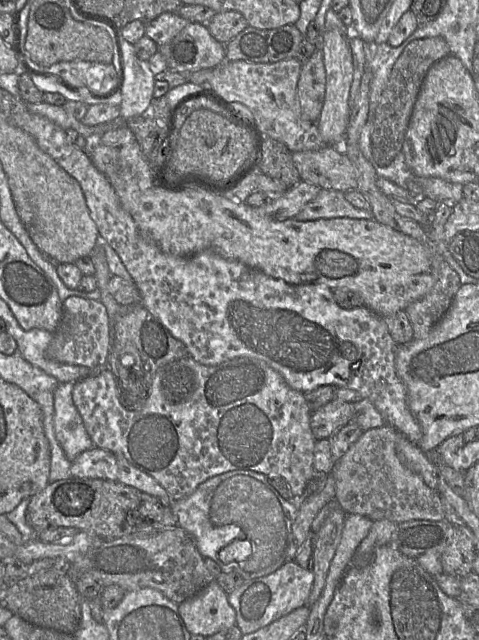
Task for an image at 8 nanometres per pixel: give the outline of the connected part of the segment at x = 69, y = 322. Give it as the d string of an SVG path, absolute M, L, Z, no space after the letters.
M70 296L63 302L63 313L53 339L45 351L51 361L85 366L90 369L107 365L110 353L109 318L100 300Z

